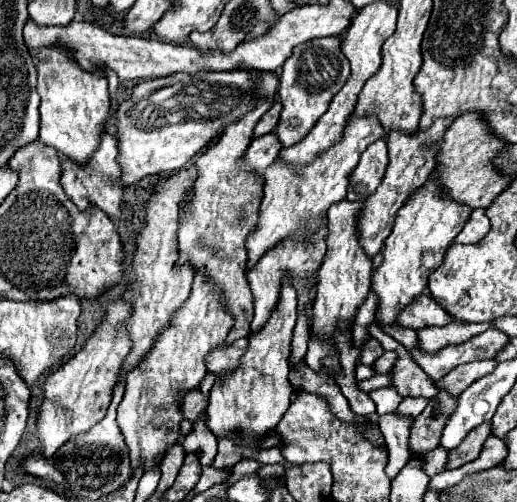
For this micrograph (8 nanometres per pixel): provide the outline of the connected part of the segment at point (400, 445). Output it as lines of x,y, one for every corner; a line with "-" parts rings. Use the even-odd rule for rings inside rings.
388,414
380,418
380,432
384,436
386,446
390,448
390,460
386,466
386,472
390,478
394,478
406,460
410,460
410,430
412,430
412,416
402,416
402,414

